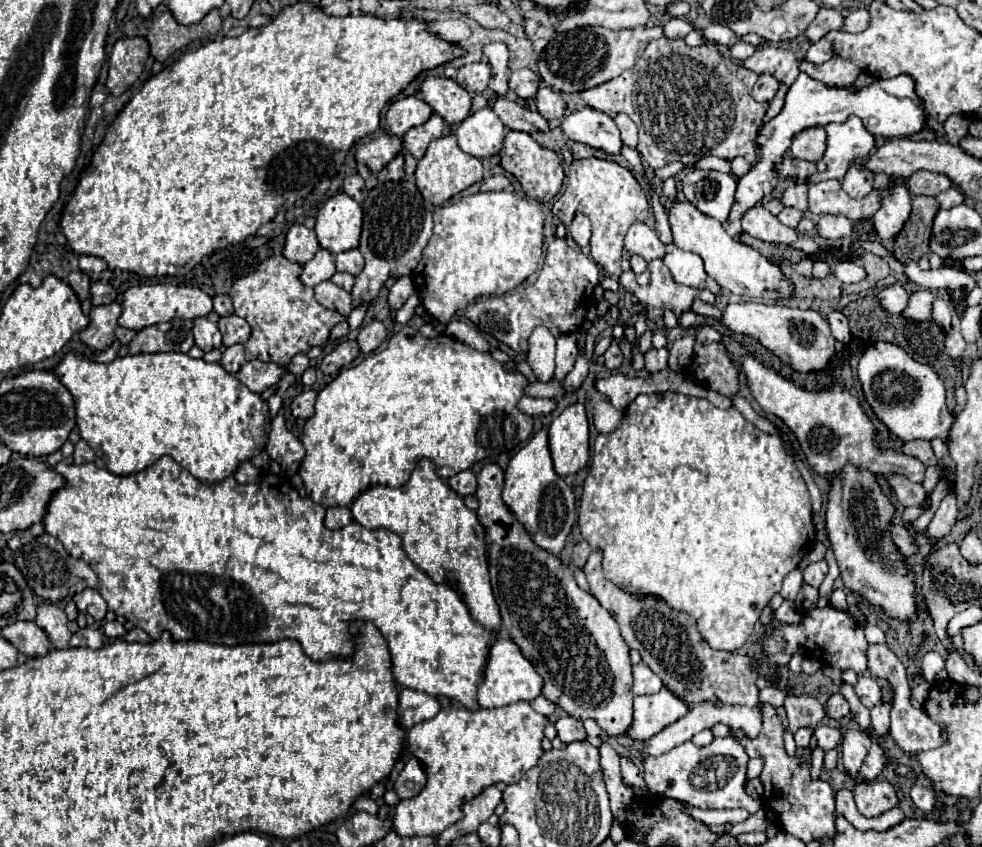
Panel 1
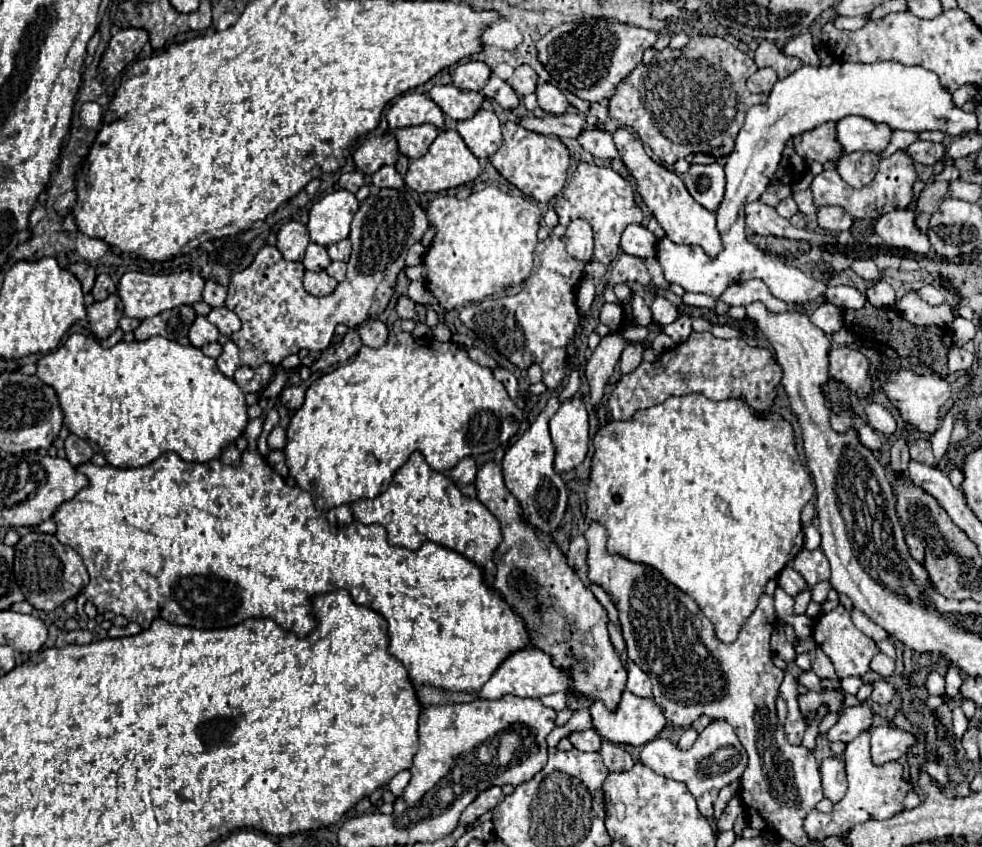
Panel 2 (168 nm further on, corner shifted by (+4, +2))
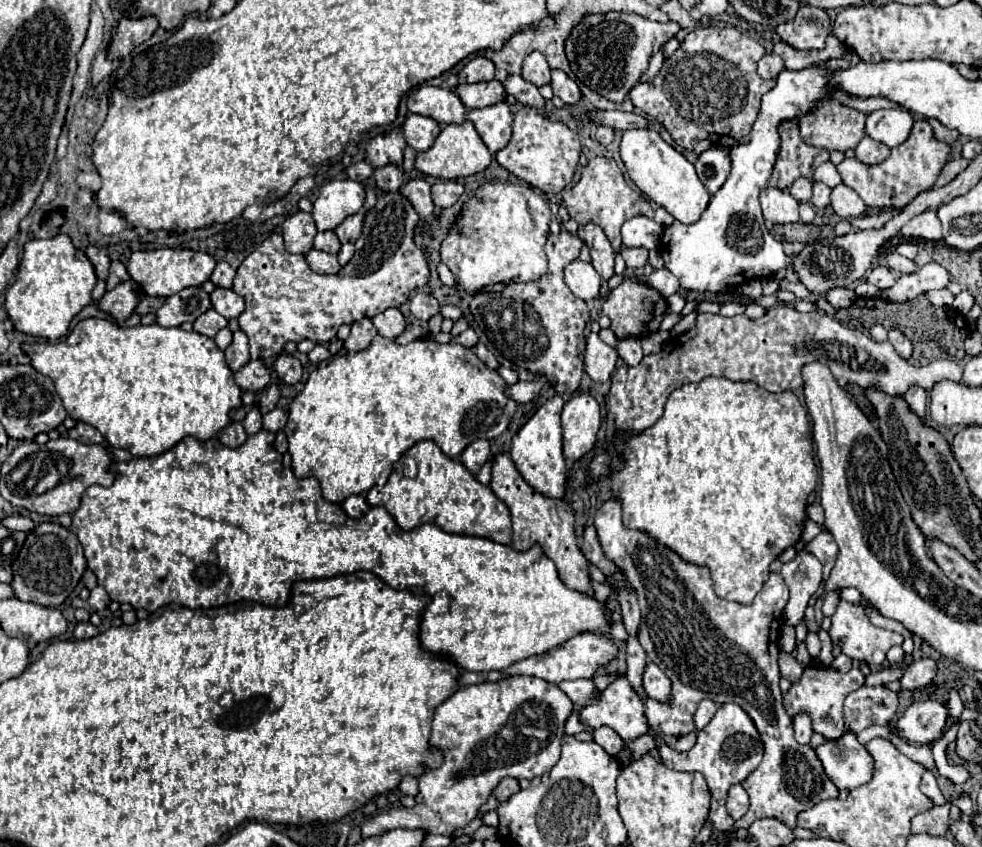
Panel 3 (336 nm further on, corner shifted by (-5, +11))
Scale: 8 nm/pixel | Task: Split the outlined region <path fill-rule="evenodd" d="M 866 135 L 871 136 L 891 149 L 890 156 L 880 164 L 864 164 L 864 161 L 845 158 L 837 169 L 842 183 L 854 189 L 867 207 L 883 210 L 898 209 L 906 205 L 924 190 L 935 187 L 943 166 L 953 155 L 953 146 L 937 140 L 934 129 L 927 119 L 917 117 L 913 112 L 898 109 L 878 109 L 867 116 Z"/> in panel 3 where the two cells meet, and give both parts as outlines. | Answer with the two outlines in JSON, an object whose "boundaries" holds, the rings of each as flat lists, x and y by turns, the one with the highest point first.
{"boundaries":[[[878,109,867,116,866,135,871,136,890,149,906,142,914,127,916,115,913,112,898,109]],[[915,117,914,127,906,142,891,149,890,156,880,164,864,164,864,161,845,158,837,169,842,183,854,189,867,207,883,210,898,209,906,205,924,190,935,187,943,166,953,155,953,146,937,140,934,129,927,119]]]}

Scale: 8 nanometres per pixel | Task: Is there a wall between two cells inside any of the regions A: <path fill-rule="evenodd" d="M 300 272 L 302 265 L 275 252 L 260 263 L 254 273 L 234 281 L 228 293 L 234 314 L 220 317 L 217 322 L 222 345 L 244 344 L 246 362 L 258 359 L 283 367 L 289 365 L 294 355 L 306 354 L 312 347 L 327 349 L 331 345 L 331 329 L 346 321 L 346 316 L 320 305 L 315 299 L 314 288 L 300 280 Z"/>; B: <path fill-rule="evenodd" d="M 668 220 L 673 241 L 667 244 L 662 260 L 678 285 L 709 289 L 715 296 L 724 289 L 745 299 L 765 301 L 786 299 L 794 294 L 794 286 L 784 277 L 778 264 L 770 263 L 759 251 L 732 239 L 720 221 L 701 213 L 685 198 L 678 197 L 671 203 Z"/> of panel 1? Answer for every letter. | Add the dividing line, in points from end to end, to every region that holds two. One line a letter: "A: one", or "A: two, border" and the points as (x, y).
A: two, border (233, 314), (240, 316), (250, 327), (250, 335), (244, 344)
B: two, border (672, 244), (675, 244), (684, 251), (694, 252), (701, 259), (704, 270), (722, 288)

